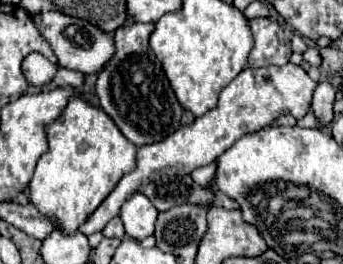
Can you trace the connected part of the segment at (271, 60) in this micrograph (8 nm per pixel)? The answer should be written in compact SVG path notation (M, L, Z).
M251 18L247 20L255 38L255 46L249 54L249 66L273 66L287 64L291 56L291 40L285 36L283 28L271 18Z

